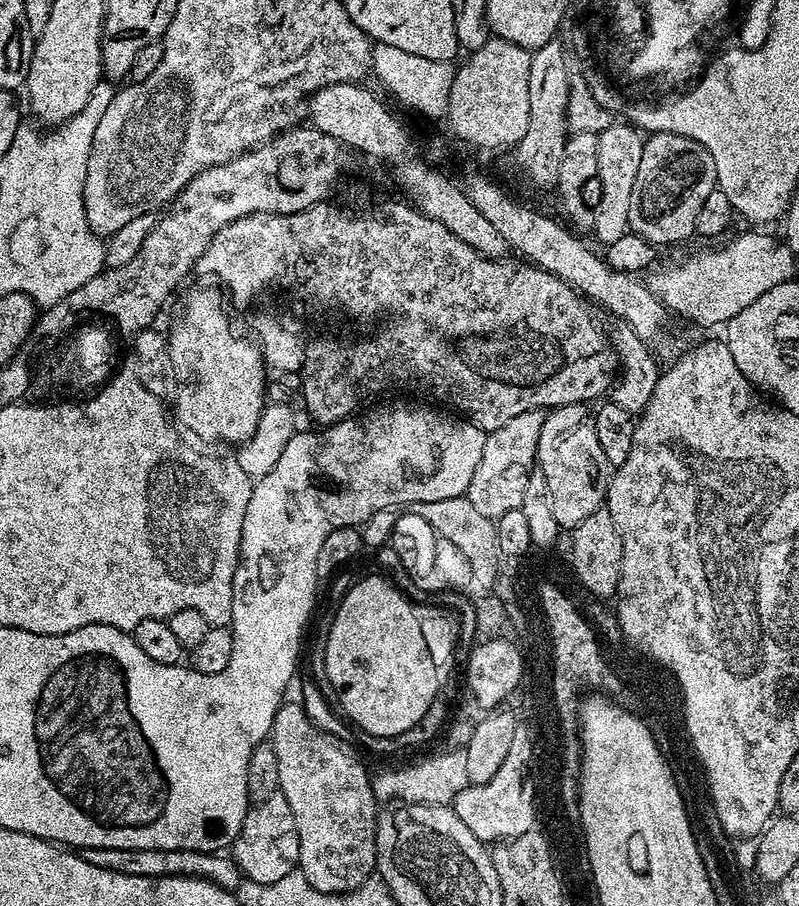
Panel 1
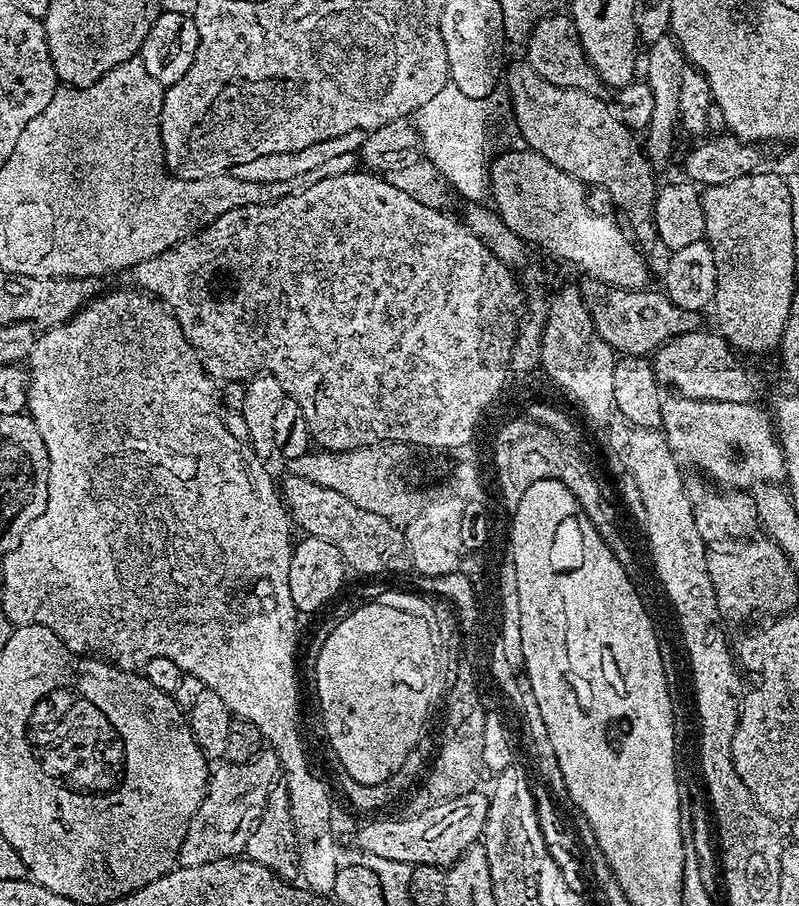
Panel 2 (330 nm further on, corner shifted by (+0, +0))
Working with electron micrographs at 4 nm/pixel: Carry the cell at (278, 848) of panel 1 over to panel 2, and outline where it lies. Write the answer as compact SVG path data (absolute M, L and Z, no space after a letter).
M265 750L245 764L224 762L221 765L221 768L211 769L208 793L202 798L194 818L190 820L178 857L181 868L206 866L206 862L243 857L252 828L263 814L272 789L277 787L276 775L280 776L282 772L275 750Z

